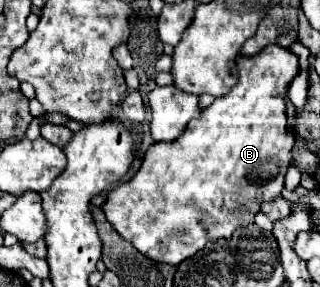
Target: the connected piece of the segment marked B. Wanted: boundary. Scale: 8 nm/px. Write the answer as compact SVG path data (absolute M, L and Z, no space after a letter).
M267 45L255 57L241 55L237 59L235 87L203 109L201 117L193 119L175 141L153 143L145 151L139 171L107 195L101 209L113 229L145 257L157 263L179 265L183 259L203 249L207 241L231 237L237 227L253 223L261 203L273 201L281 195L283 179L291 161L295 139L287 133L283 97L297 73L297 55L277 45Z

